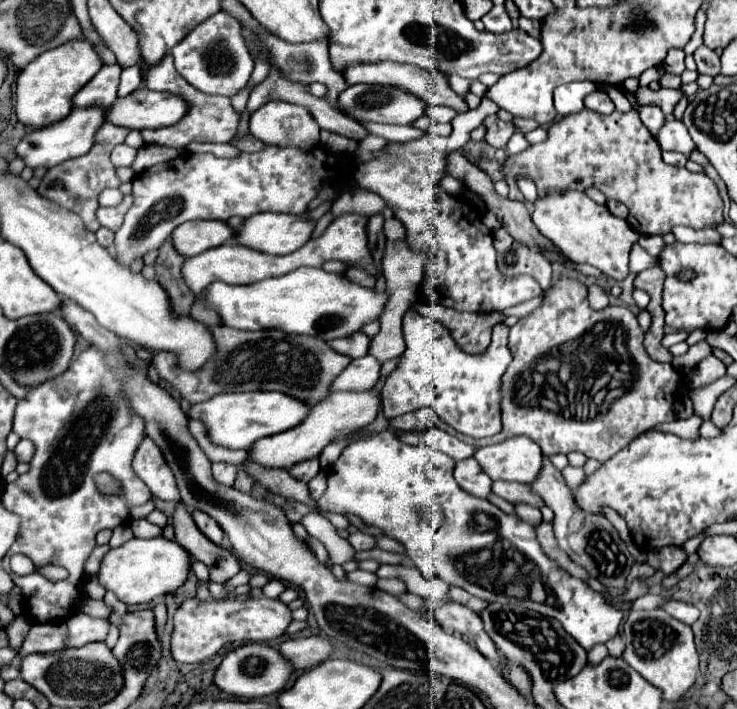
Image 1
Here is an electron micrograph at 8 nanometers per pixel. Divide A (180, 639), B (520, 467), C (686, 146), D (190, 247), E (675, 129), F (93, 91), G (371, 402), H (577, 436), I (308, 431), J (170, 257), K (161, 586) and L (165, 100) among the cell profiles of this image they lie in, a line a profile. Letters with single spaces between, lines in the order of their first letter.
A
B
C E
D
F
G I
H
J
K
L

